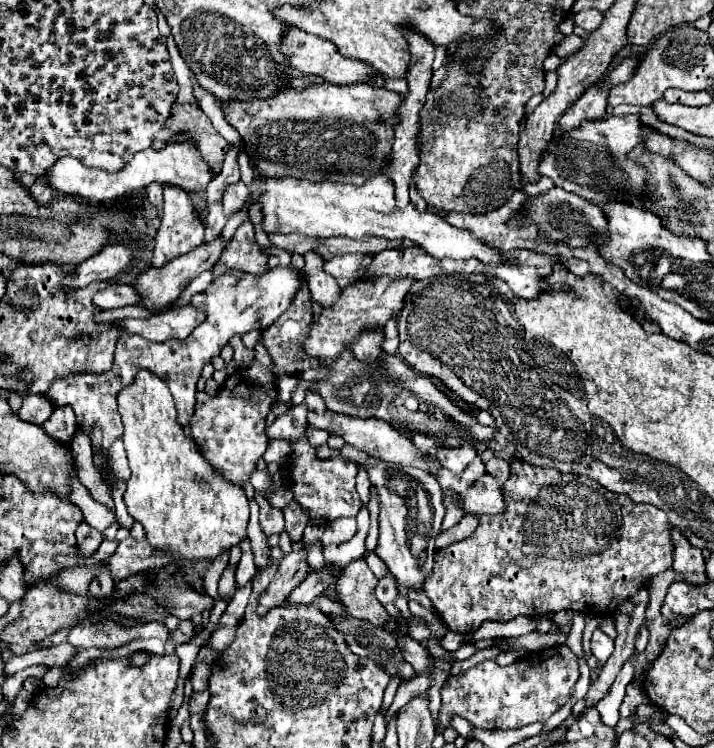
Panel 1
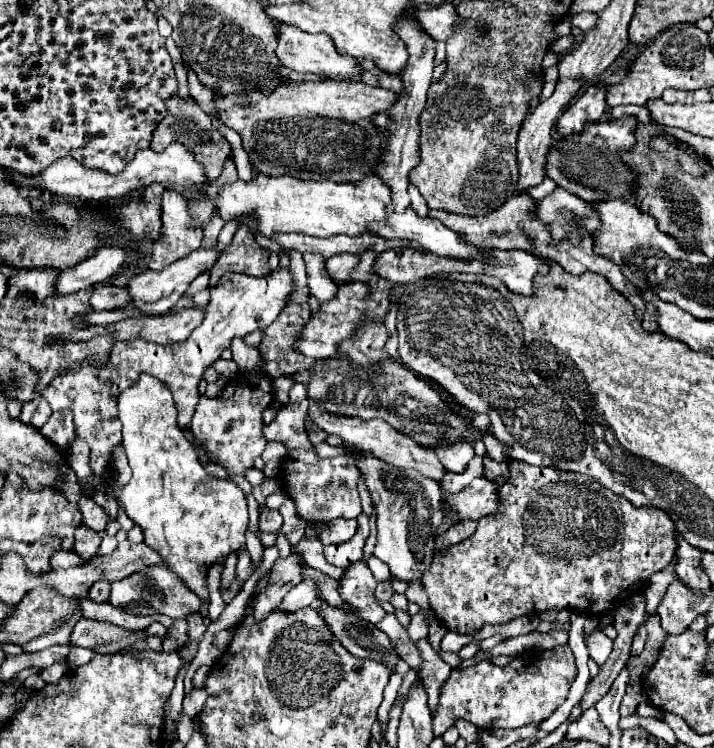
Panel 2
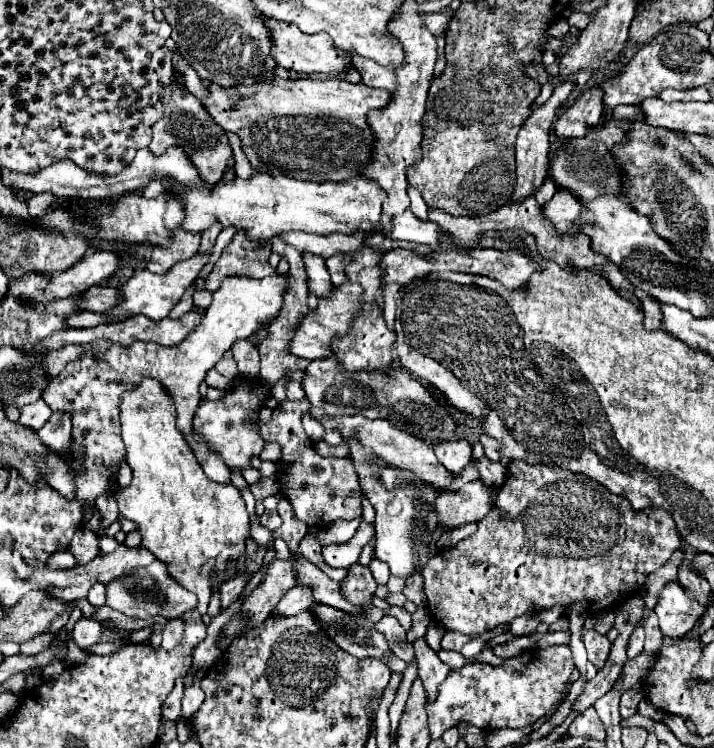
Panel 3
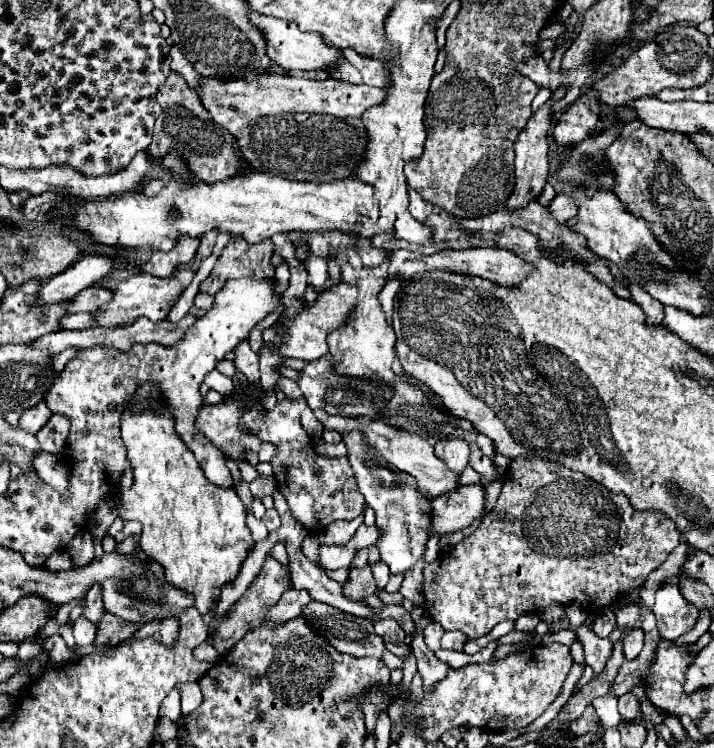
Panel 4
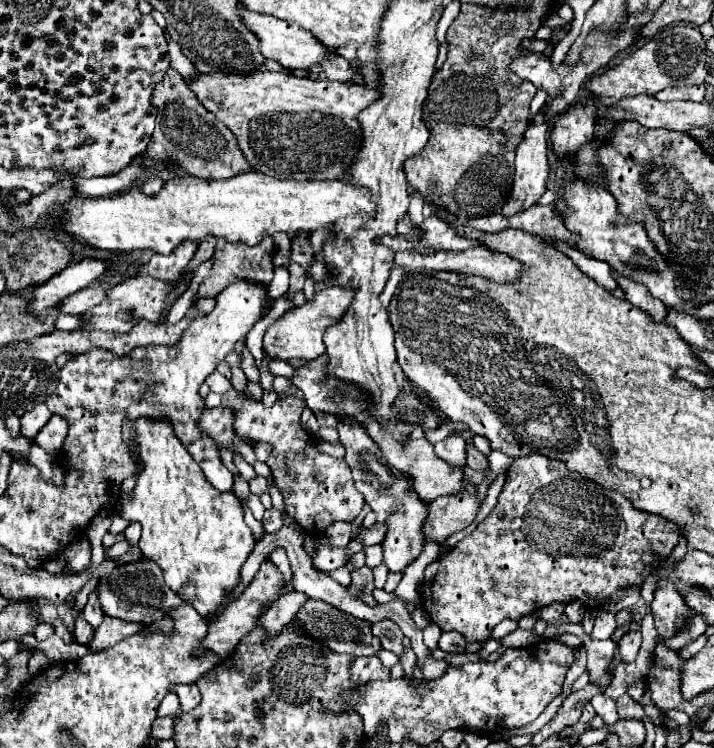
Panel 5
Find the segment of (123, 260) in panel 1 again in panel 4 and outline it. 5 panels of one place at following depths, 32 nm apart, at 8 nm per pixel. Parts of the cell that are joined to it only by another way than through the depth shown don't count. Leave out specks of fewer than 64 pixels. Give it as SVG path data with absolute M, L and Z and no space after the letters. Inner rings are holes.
M84 256L82 260L68 266L64 272L52 276L40 288L40 302L38 304L56 304L76 296L82 288L92 286L102 276L112 270L112 260L106 256Z

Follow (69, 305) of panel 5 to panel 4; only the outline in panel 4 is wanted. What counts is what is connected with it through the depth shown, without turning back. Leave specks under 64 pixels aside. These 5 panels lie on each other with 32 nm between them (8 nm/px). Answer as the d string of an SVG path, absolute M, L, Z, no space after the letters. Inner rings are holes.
M90 286L84 288L80 294L76 294L70 304L68 304L68 312L94 312L96 308L100 308L102 304L106 304L108 300L112 300L112 292L104 290L102 286Z

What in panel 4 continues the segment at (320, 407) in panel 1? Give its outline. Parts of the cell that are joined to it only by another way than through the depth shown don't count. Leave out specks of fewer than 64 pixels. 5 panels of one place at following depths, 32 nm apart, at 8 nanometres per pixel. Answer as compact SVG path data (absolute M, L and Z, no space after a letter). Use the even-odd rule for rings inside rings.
M329 416L329 429L338 432L346 432L354 429L362 430L364 436L368 438L368 442L376 448L376 452L396 470L400 472L408 472L412 474L418 484L416 488L420 488L420 494L436 498L442 496L446 492L452 492L460 486L460 474L452 472L446 464L442 464L442 460L438 460L434 456L434 448L430 444L430 440L426 440L424 436L418 434L410 434L410 432L398 432L396 428L390 428L388 424L384 424L382 419L372 420L367 417L345 417L345 416Z

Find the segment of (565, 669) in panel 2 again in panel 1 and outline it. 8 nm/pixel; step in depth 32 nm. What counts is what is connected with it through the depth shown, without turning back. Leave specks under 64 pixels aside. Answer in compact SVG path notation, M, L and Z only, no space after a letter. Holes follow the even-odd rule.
M554 646L542 652L530 652L510 666L498 666L494 660L484 660L478 666L450 676L442 686L442 706L436 720L436 732L450 726L452 716L466 718L472 726L484 730L520 728L532 722L548 720L570 698L572 686L578 680L578 662L568 646Z

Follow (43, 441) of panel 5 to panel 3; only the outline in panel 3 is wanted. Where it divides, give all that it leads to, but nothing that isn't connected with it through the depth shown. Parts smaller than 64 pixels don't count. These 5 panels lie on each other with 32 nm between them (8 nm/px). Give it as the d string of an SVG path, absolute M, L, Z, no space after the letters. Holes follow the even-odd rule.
M54 412L50 420L38 430L40 440L44 440L44 446L54 454L66 454L72 452L72 416L66 412Z

